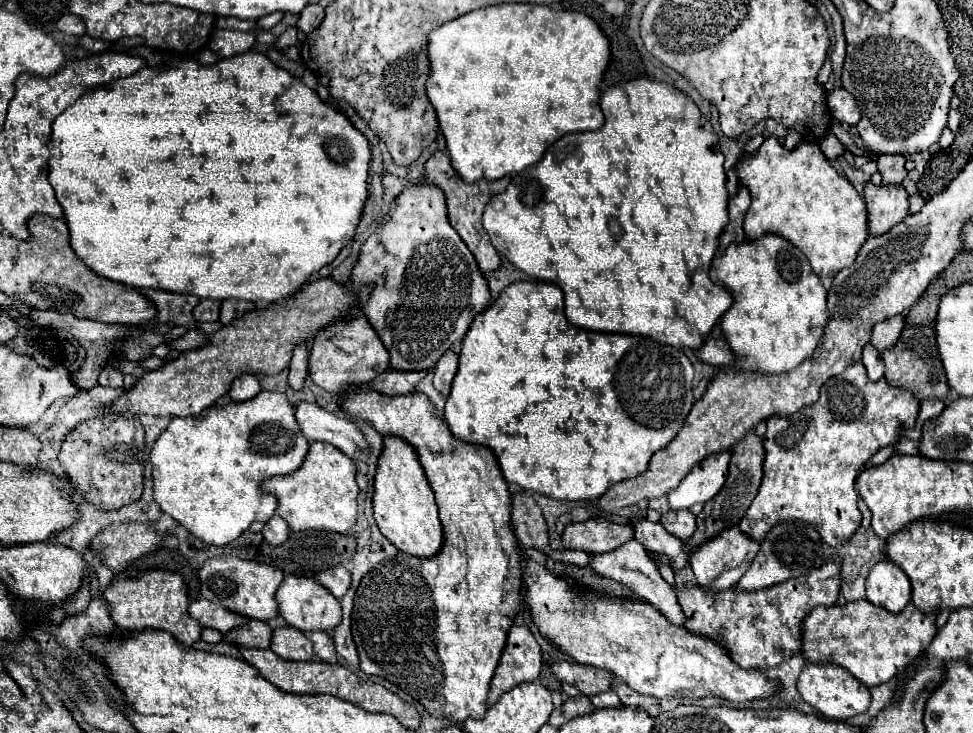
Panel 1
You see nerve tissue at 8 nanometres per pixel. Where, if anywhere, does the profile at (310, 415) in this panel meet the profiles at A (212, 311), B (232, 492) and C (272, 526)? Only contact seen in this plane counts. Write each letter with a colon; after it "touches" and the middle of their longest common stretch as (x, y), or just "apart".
A: apart
B: touches (298, 425)
C: apart

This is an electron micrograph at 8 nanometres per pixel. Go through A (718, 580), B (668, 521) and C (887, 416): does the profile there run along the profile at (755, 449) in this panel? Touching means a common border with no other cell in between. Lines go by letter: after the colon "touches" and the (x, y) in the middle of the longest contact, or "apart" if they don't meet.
A: touches (713, 538)
B: touches (694, 531)
C: touches (760, 481)

